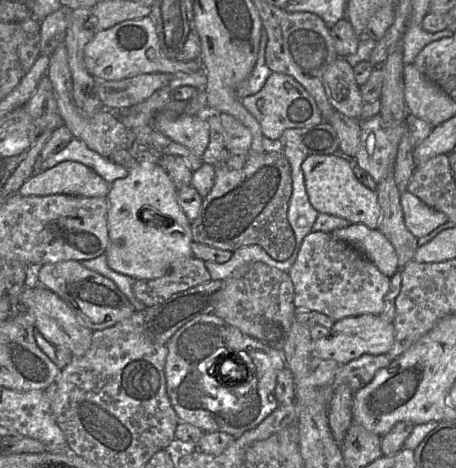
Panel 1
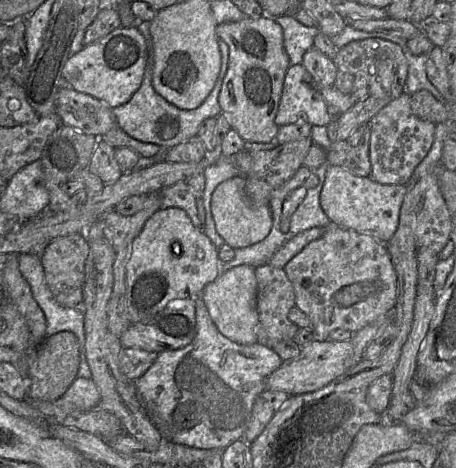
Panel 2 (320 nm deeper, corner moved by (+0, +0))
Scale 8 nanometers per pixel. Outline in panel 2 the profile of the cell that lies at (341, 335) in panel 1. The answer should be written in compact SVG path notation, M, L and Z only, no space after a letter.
M314 338L308 344L301 346L297 356L283 361L281 366L268 377L266 389L283 391L290 396L318 390L344 374L350 368L352 353L353 345L351 340L338 342Z

